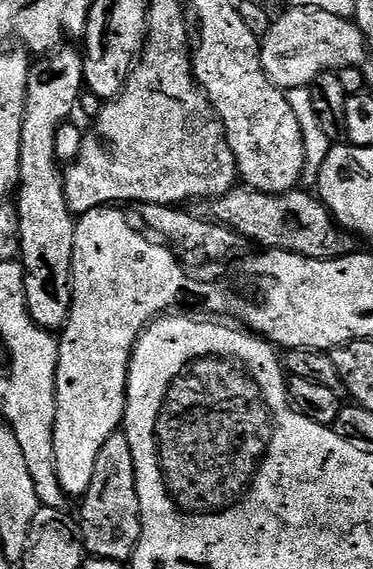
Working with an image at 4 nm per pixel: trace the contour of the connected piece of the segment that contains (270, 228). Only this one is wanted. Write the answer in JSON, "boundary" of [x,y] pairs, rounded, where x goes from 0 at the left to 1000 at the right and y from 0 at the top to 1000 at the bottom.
{"boundary":[[[627,330],[582,348],[550,348],[512,357],[509,373],[531,387],[611,399],[646,420],[668,418],[676,425],[700,425],[700,434],[721,439],[764,439],[823,453],[917,453],[946,438],[946,420],[903,394],[855,346],[845,339],[823,341],[815,330],[775,334],[769,341],[705,341],[700,334]]]}

